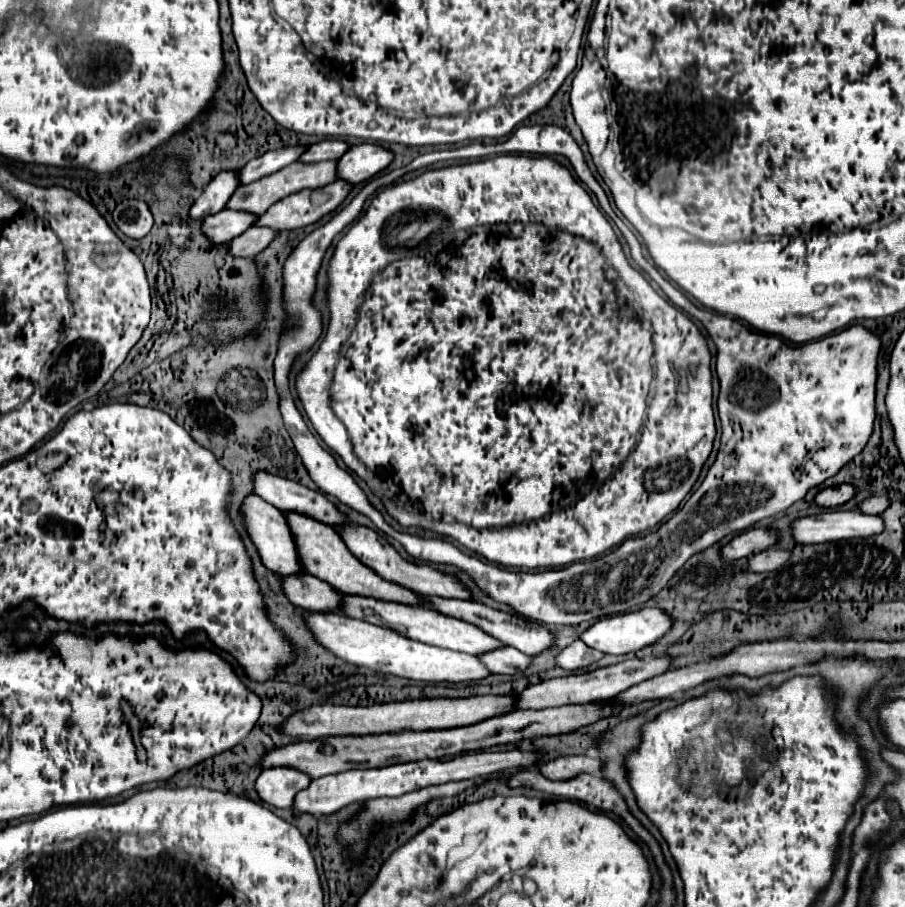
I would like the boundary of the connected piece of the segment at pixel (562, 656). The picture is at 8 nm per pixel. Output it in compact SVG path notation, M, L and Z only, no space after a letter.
M577 640L577 642L573 642L571 646L567 646L567 648L563 648L559 652L555 662L557 662L559 668L565 668L569 672L577 672L577 670L587 666L587 658L585 656L587 656L587 646L581 640Z

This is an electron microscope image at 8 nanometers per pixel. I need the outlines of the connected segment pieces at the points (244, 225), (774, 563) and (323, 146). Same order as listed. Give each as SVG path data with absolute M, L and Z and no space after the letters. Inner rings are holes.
M225 208L225 210L205 218L203 232L215 244L231 242L233 238L241 236L249 226L253 226L257 222L257 218L259 216L251 214L251 212L241 212L241 210Z
M765 550L761 554L755 554L753 558L749 558L749 570L751 572L769 572L769 570L777 570L781 568L785 562L789 562L791 550Z
M323 140L313 146L299 158L301 162L321 162L321 160L339 160L349 150L349 144L343 140Z

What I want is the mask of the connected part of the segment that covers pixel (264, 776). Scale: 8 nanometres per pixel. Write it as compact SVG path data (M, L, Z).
M275 766L261 772L255 782L259 796L277 808L291 808L295 794L311 784L311 776L289 766Z

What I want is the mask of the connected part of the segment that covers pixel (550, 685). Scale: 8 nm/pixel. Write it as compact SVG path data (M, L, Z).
M629 658L615 666L597 668L597 670L583 672L583 674L571 674L565 678L543 680L535 686L525 688L523 694L519 694L517 708L519 710L527 710L527 708L541 710L541 708L553 708L553 706L565 706L565 704L587 704L587 702L595 702L595 700L609 700L609 698L615 698L617 694L625 692L633 684L639 684L641 680L663 674L669 668L671 668L671 662L667 658Z

